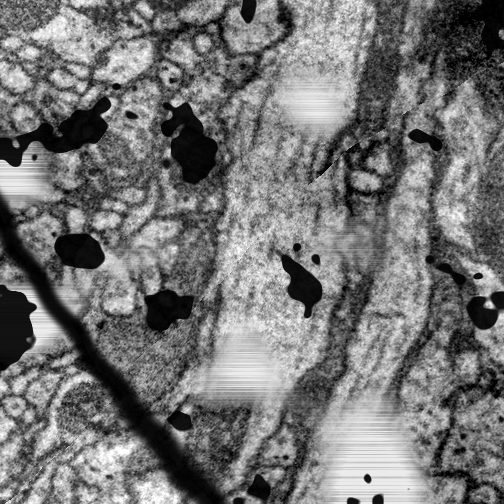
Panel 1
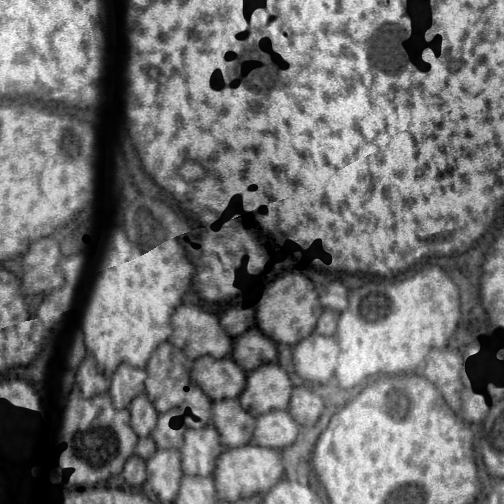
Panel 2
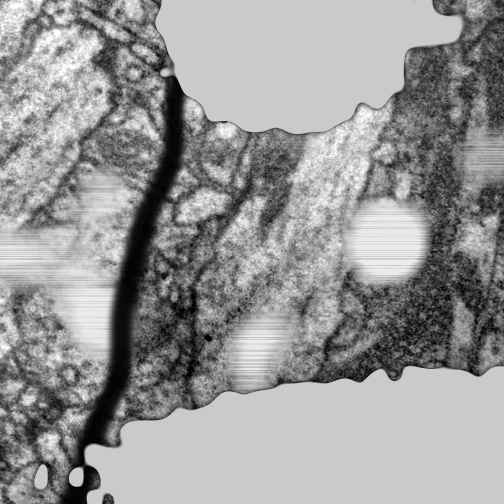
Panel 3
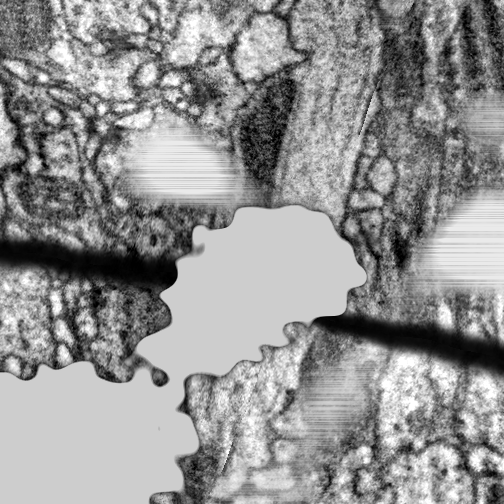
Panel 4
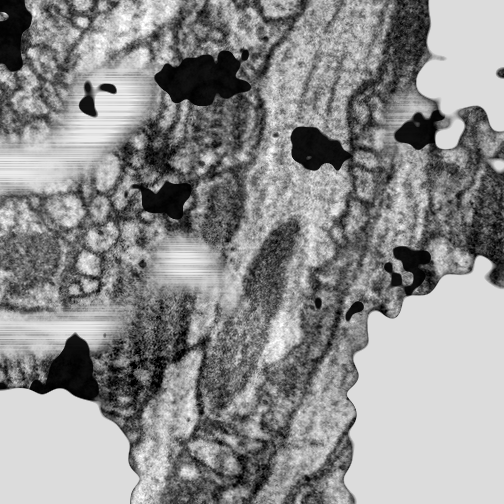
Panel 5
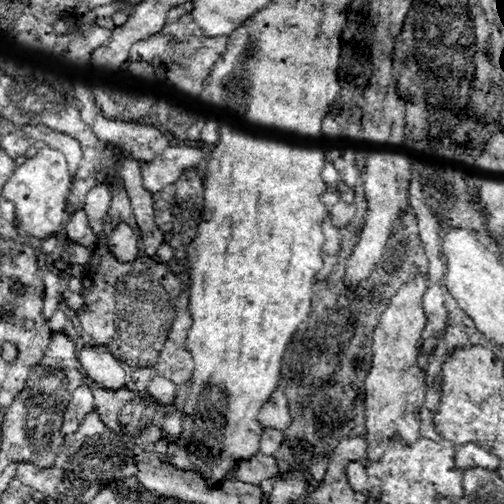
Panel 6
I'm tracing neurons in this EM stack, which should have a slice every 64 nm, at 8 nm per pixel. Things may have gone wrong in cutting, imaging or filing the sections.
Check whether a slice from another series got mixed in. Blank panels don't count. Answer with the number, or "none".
2

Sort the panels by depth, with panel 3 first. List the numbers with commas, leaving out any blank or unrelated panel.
3, 4, 6, 1, 5

